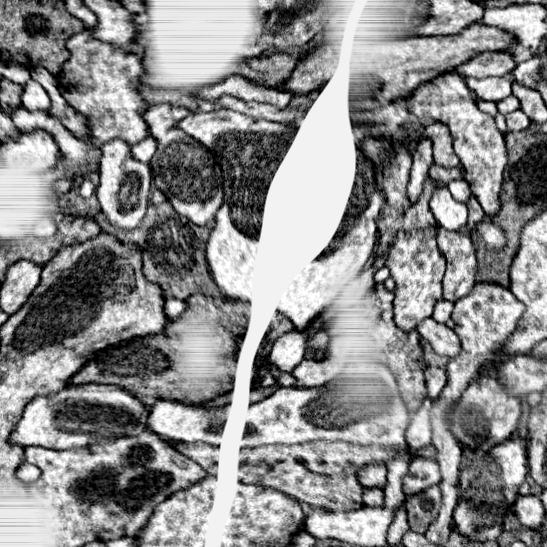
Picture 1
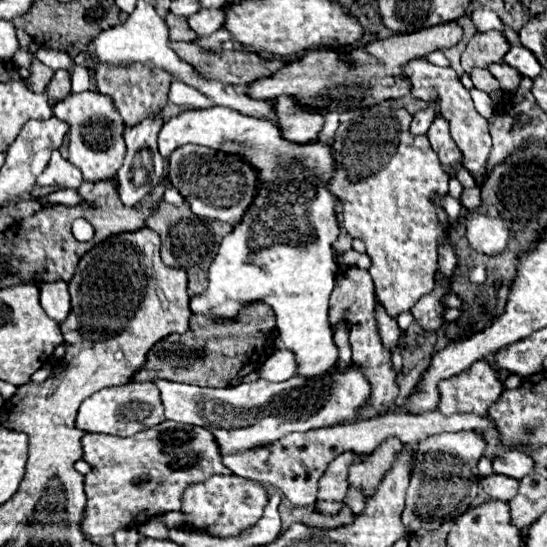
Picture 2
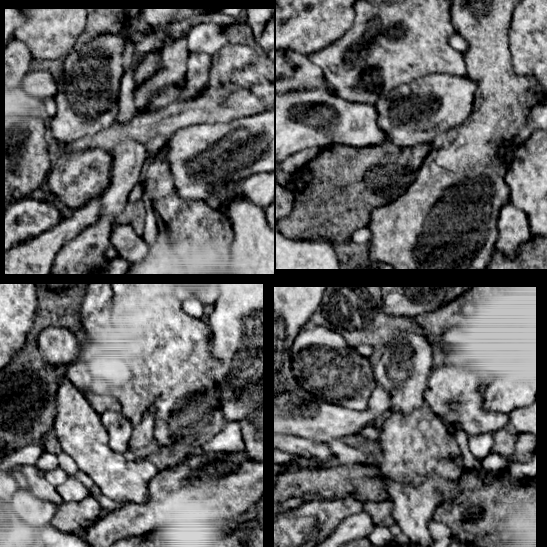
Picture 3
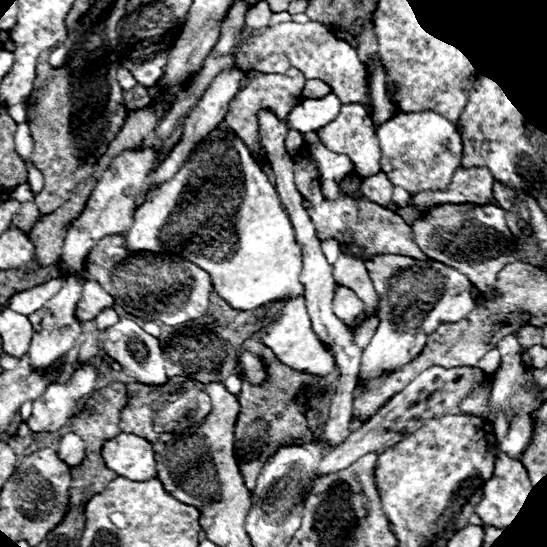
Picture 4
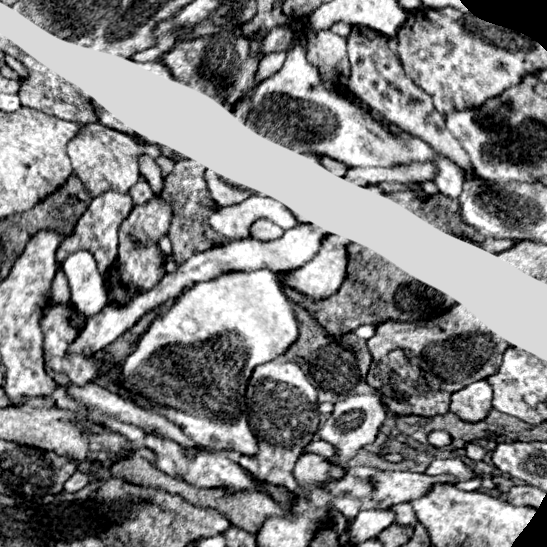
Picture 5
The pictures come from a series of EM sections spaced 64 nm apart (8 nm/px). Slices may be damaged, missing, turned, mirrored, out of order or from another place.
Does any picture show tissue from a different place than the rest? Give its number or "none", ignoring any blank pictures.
none

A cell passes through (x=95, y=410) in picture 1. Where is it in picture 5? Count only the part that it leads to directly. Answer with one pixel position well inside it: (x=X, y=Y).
(x=504, y=211)

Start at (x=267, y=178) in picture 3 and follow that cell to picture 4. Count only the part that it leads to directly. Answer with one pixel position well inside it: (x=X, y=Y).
(x=349, y=269)

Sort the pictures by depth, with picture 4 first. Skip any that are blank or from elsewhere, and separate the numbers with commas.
4, 5, 1, 3, 2

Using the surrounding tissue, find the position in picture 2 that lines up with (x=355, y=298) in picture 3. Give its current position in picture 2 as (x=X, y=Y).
(x=178, y=256)

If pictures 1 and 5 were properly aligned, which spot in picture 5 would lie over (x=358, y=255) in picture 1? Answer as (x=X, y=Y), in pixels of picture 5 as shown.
(x=195, y=302)

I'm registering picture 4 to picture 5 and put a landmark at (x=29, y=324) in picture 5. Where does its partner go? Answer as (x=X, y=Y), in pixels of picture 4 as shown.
(x=291, y=58)

